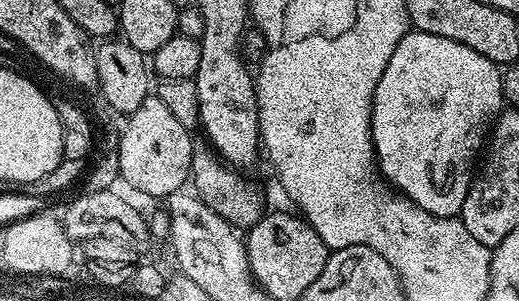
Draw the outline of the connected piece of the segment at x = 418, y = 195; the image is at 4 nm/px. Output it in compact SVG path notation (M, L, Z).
M416 29L410 30L408 35L395 45L395 53L391 53L391 61L387 61L387 69L383 69L383 77L379 77L379 85L373 94L373 150L377 157L377 166L380 174L400 194L406 195L411 202L427 209L427 213L438 215L444 219L460 216L463 201L469 192L469 184L475 178L475 164L478 162L477 154L482 154L487 143L487 136L498 115L503 110L503 71L496 63L492 63L483 53L475 53L475 49L467 49L459 41L451 41L447 37L435 37L431 33L423 33Z

